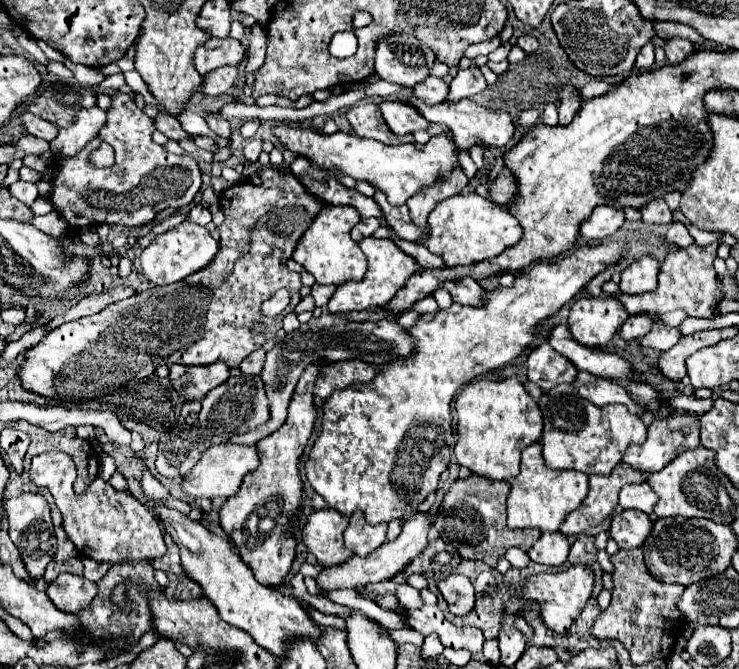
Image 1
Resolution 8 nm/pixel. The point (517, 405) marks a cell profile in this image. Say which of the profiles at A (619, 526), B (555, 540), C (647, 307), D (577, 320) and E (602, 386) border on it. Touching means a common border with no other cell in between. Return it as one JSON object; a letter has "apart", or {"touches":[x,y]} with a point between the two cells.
{"A":"apart","B":"apart","C":"apart","D":"apart","E":"apart"}

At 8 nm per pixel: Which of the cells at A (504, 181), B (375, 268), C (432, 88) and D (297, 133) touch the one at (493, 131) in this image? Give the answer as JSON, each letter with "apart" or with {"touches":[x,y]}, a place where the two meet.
{"A":"apart","B":"apart","C":{"touches":[426,102]},"D":{"touches":[453,139]}}

